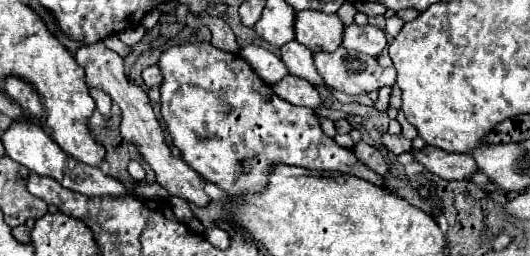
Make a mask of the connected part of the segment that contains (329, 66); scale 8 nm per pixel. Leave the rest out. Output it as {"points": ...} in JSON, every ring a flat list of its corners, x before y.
{"points":[[339,46,331,54,329,52,317,52,315,54,315,66,317,66,317,72,323,76,323,80,331,88,335,88,339,92,345,92,349,96,355,96,355,94,361,94,361,92,369,94,369,92,379,90,383,86,393,86,395,84,395,68,393,66,381,68,373,56,365,56,365,54,347,50,343,46]]}

